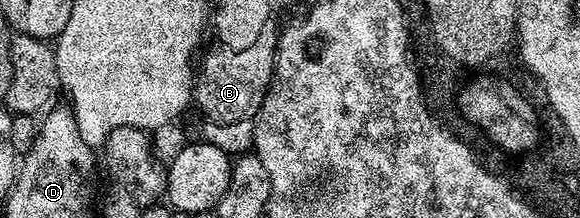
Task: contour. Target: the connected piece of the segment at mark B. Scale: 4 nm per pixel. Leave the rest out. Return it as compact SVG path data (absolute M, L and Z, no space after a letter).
M263 27L249 48L218 48L205 55L193 78L193 102L196 107L199 105L200 112L204 114L202 117L213 122L254 119L271 87L277 46L278 36Z

